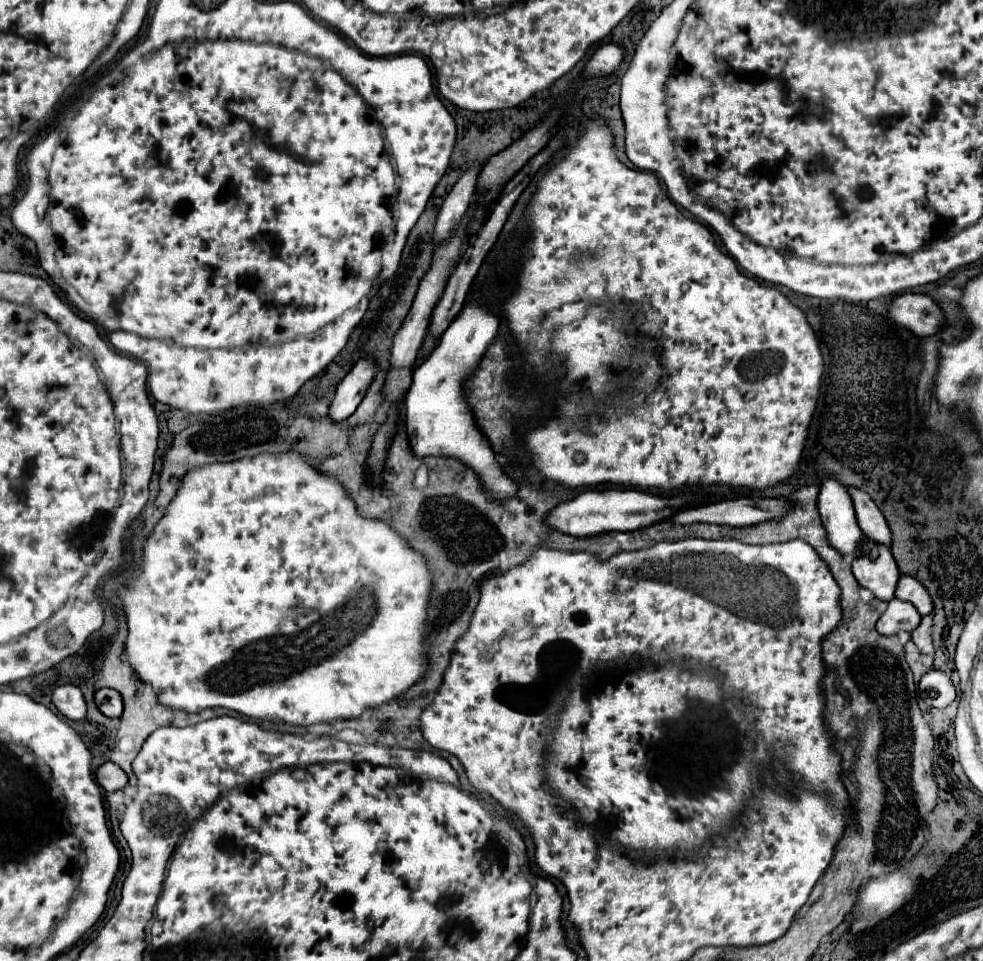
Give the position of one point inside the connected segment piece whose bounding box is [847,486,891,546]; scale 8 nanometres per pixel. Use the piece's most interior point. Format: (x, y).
(871, 521)

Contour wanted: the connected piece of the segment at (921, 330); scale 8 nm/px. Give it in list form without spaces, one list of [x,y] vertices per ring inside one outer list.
[[[899,294],[887,306],[887,316],[915,336],[931,336],[943,324],[939,306],[925,294]]]

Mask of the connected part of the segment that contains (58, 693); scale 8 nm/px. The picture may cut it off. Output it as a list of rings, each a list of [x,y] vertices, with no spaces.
[[[71,684],[59,686],[53,692],[53,704],[59,710],[59,714],[63,714],[69,720],[83,720],[85,718],[87,706],[85,706],[83,694],[77,686],[71,686]]]

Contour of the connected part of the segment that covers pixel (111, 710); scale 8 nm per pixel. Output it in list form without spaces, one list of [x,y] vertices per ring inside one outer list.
[[[101,688],[95,692],[95,704],[97,708],[109,716],[109,718],[119,718],[121,712],[123,712],[123,702],[121,702],[121,696],[117,690],[111,690],[111,688]]]

